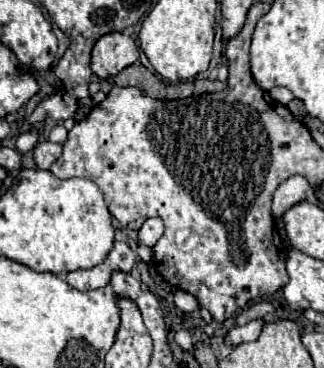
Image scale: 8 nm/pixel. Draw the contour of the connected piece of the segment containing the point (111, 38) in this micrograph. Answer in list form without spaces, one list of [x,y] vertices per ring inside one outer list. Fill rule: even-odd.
[[[110,32],[94,44],[92,72],[100,80],[112,80],[120,70],[132,66],[136,60],[138,60],[136,42],[122,32]]]

